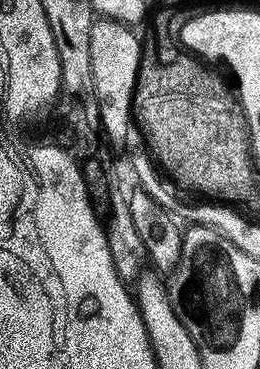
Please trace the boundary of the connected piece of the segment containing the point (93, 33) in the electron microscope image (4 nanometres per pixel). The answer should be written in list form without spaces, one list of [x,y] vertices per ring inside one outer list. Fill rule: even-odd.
[[[96,18],[93,29],[89,29],[89,54],[93,60],[93,85],[97,93],[97,101],[101,109],[102,134],[107,135],[111,143],[123,145],[126,141],[129,129],[133,126],[131,118],[131,102],[135,92],[135,82],[137,81],[137,69],[139,68],[139,52],[141,50],[140,36],[135,36],[130,26],[116,19]]]

